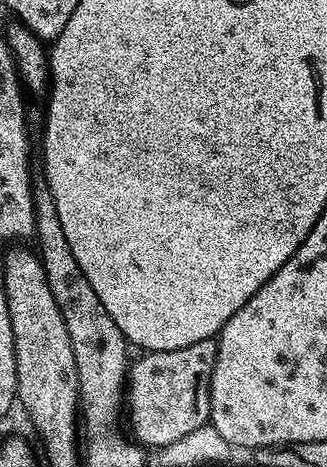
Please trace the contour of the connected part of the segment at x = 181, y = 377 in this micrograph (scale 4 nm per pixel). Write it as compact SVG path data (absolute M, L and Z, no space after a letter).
M216 338L195 341L195 345L187 345L187 349L150 351L143 358L132 360L127 376L127 427L129 423L132 438L146 449L160 449L206 426L211 405L211 373L216 360Z

